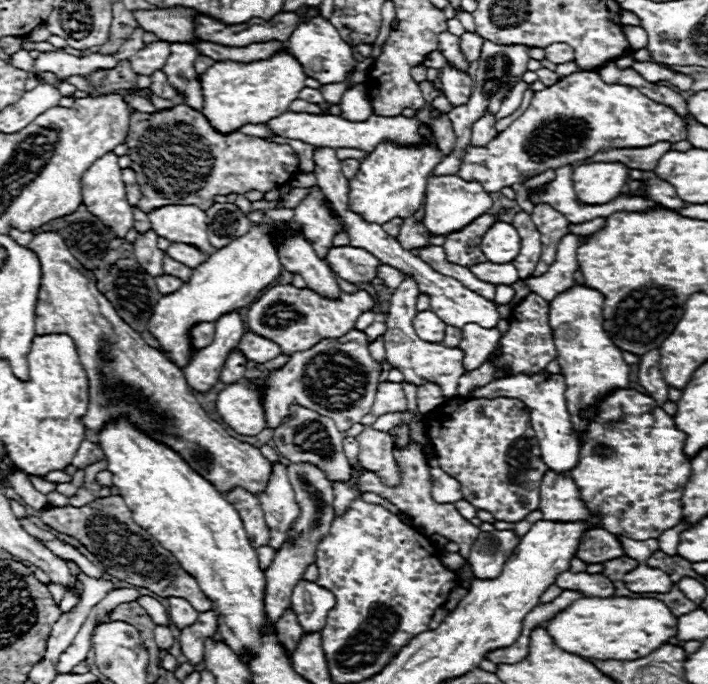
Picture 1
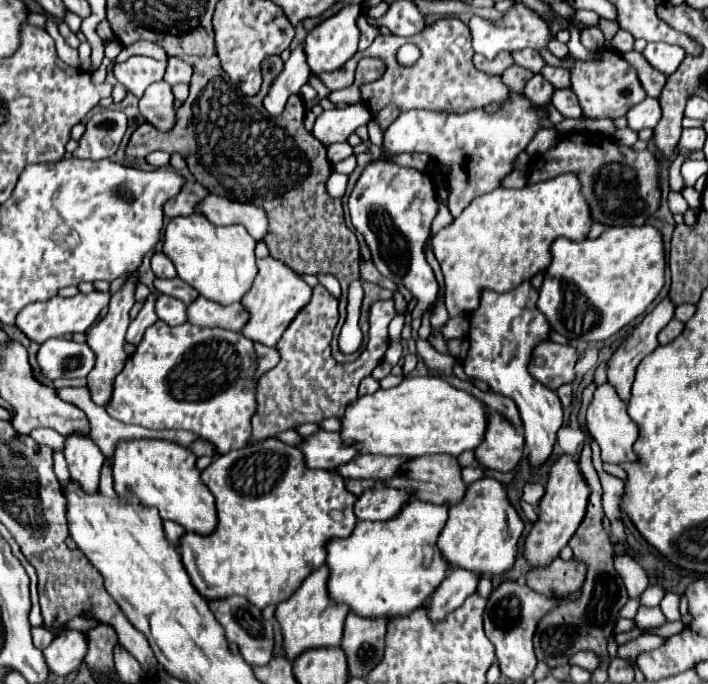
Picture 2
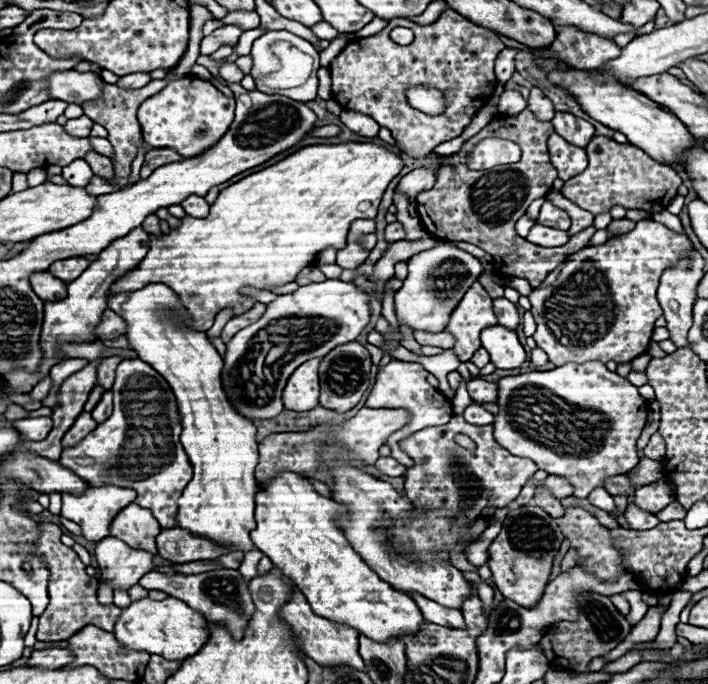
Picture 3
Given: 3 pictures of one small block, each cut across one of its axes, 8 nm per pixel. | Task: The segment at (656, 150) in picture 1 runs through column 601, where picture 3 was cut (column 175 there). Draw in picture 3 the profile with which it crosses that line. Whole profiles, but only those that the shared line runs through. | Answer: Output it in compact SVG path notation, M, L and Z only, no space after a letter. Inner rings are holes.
M168 148L150 150L150 152L146 152L146 160L142 164L140 178L148 178L158 166L164 166L164 164L170 164L170 162L178 162L178 160L182 160L182 156L176 154L174 150L168 150Z

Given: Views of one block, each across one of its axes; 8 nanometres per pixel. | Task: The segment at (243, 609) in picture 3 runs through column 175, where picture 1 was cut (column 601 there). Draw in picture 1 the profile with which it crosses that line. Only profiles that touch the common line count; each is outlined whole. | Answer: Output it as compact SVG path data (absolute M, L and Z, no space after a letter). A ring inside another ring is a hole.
M562 572L556 578L556 586L562 590L578 590L586 596L610 598L614 594L614 584L602 574L588 574L588 572Z

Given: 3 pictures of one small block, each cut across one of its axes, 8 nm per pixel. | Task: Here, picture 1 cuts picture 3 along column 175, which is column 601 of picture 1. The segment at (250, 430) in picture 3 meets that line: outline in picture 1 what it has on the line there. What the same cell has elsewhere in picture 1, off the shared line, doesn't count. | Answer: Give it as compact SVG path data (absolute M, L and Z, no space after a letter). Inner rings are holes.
M572 286L568 290L564 290L562 294L558 294L548 308L548 322L554 330L554 342L556 342L556 350L558 350L558 364L560 364L560 374L566 376L566 402L568 402L568 410L572 414L572 424L574 430L582 430L584 420L578 416L578 410L592 404L596 396L602 396L614 388L628 388L628 374L630 368L628 364L622 360L622 350L610 340L610 336L606 334L604 326L602 326L602 304L604 298L598 290L590 288L590 286Z

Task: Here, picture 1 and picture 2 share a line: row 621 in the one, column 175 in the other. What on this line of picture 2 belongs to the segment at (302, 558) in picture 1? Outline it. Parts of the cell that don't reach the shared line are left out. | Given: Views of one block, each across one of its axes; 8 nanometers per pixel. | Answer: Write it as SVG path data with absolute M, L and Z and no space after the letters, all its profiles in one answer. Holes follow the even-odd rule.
M156 252L152 256L152 270L158 278L176 278L176 268L174 264L170 262L170 258L166 258L162 252Z

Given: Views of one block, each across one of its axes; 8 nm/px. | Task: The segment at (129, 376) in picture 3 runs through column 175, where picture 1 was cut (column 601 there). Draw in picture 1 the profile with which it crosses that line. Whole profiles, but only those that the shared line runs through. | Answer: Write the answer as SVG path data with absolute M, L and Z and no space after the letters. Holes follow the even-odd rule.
M634 388L612 390L602 396L594 408L584 410L582 418L590 418L590 422L580 436L580 462L572 470L572 476L584 506L592 516L600 516L602 528L616 536L646 540L658 538L662 532L676 526L684 518L682 492L690 478L692 462L684 454L686 434L674 426L674 418L668 416L650 396Z

